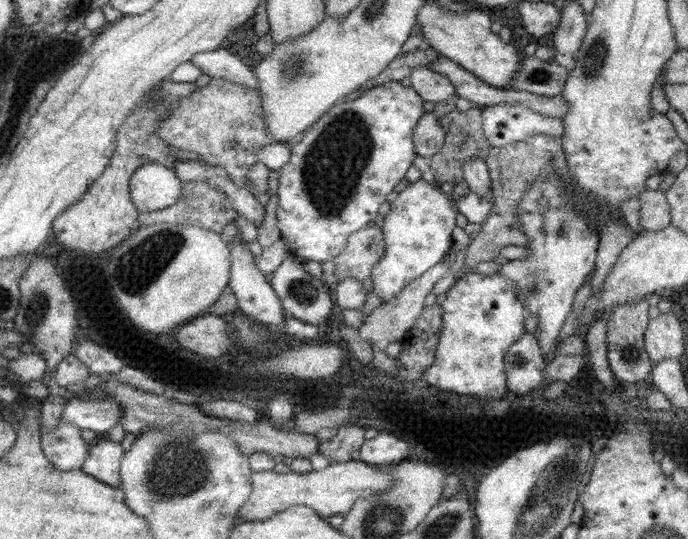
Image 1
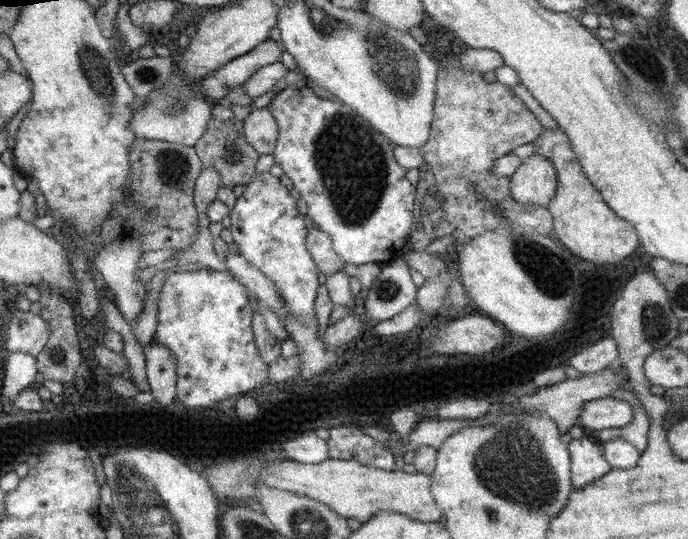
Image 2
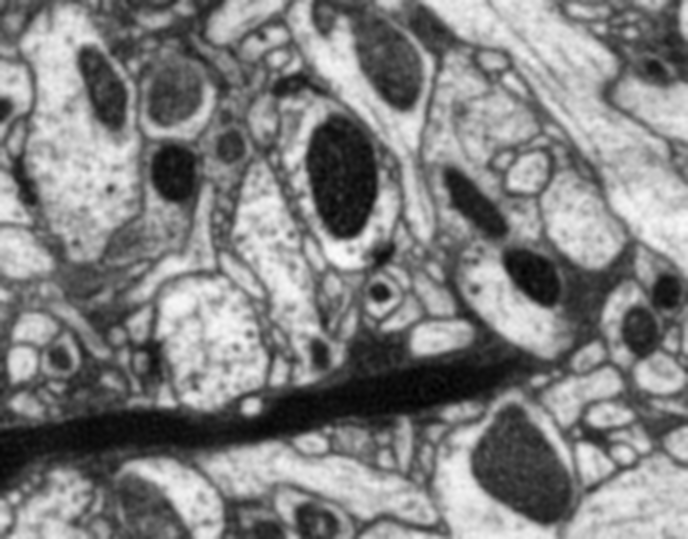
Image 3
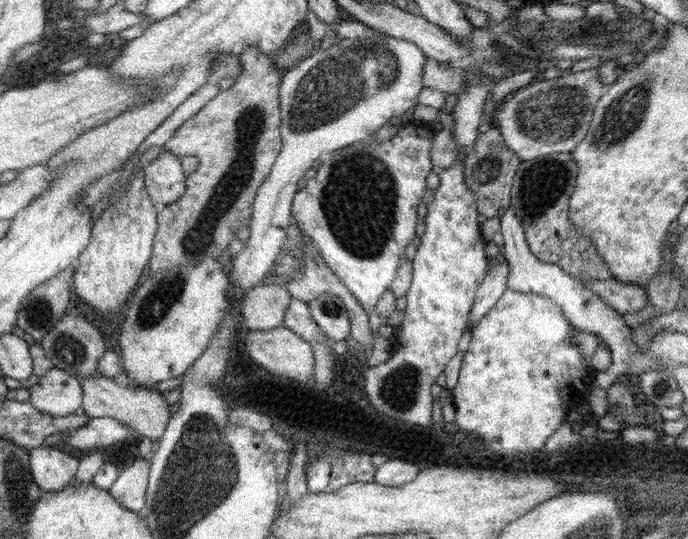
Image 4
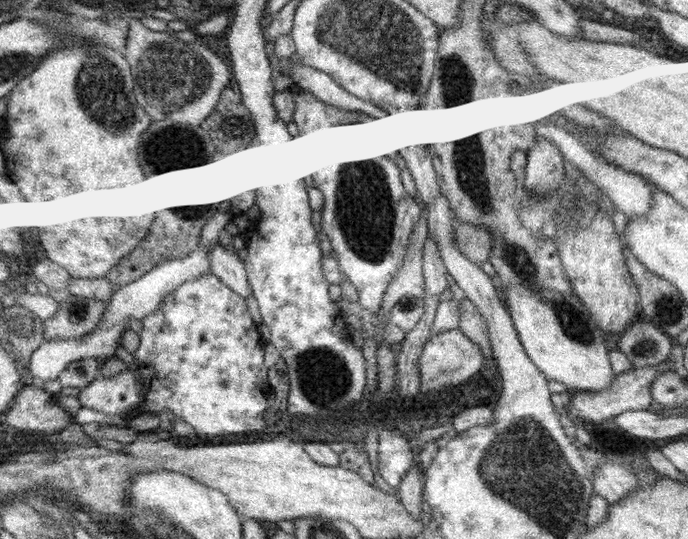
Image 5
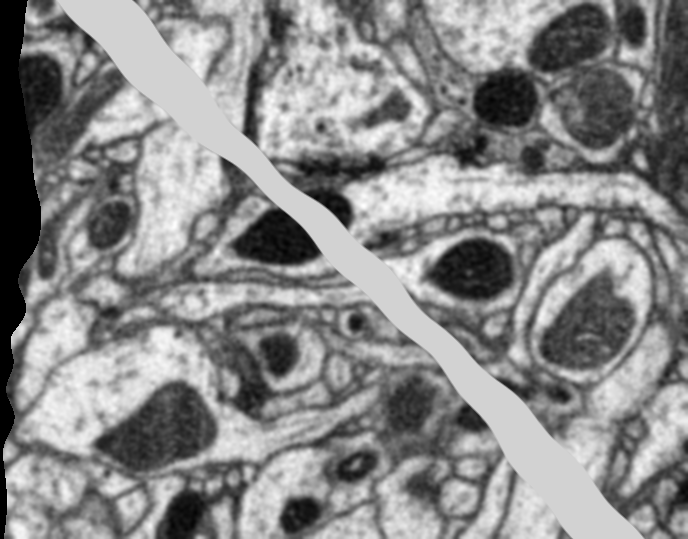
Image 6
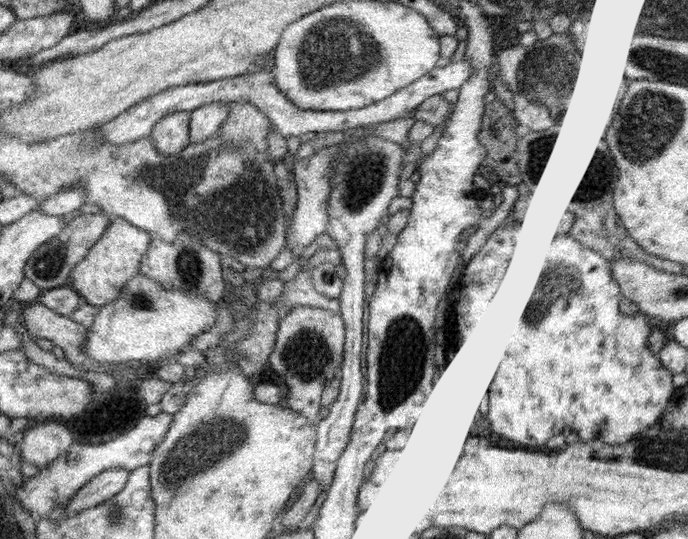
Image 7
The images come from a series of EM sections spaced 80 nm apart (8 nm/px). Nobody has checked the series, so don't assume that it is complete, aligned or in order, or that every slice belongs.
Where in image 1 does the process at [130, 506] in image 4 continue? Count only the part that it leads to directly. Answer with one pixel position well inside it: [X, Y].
[103, 464]

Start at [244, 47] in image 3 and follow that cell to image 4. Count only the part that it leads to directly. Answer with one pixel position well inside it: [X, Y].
[444, 80]

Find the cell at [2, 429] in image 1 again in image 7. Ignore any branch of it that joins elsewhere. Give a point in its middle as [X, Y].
[41, 446]

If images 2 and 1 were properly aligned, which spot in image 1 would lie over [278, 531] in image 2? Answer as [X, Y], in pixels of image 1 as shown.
[409, 531]

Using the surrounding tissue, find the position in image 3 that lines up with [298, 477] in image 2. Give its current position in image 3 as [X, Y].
[301, 470]

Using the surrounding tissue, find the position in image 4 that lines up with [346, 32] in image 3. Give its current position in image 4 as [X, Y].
[369, 72]

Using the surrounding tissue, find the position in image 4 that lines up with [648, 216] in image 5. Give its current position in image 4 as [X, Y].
[61, 222]

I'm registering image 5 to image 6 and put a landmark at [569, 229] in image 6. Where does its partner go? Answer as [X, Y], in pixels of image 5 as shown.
[294, 84]

